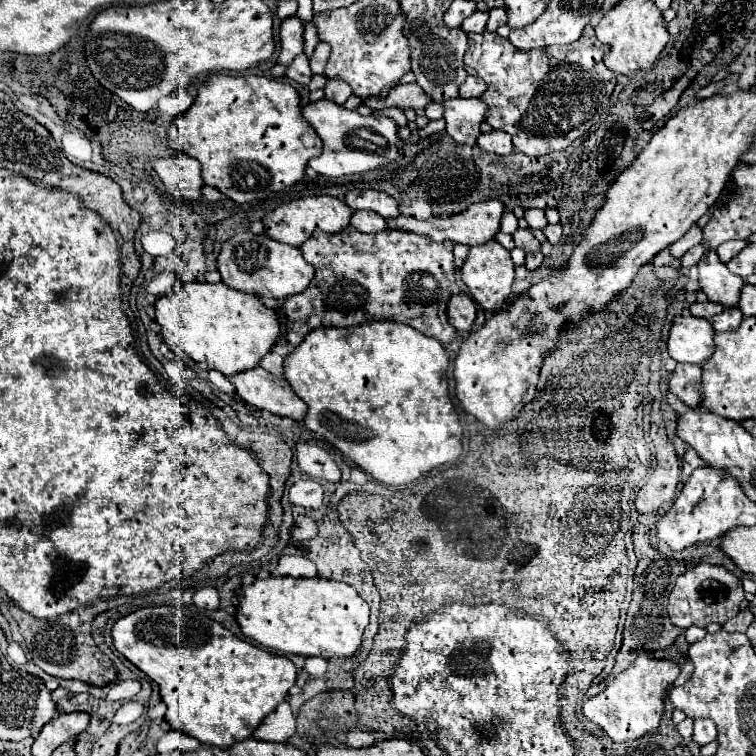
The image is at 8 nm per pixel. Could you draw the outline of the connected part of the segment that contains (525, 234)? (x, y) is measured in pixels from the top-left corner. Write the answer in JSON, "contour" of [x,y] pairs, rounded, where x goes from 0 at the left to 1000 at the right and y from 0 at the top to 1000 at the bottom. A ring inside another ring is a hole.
{"contour":[[[683,303],[680,306],[680,321],[683,327],[693,329],[696,335],[704,335],[704,332],[714,332],[714,319],[704,311],[701,303]]]}

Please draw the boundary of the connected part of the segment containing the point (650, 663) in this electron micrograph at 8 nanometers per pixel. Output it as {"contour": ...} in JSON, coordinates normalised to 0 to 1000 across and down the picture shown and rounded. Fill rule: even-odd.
{"contour":[[[847,866],[828,888],[812,896],[796,917],[772,927],[770,946],[788,956],[812,983],[828,983],[865,970],[878,940],[878,917],[894,901],[899,885],[889,874],[868,874],[860,866]]]}

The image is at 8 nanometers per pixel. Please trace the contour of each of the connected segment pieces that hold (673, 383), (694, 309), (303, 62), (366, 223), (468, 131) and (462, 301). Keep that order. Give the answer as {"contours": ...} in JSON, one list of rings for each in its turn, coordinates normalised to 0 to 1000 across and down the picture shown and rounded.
{"contours":[[[[897,480],[886,499],[886,517],[910,538],[929,536],[929,485]]],[[[931,398],[931,401],[915,401],[913,403],[913,414],[918,417],[918,419],[934,419],[934,422],[942,422],[944,417],[950,417],[950,414],[955,414],[958,411],[958,406],[955,403],[944,403],[944,401],[939,401],[939,398]]],[[[399,70],[399,75],[392,75],[386,81],[386,86],[381,89],[378,99],[384,104],[389,104],[392,110],[399,110],[399,112],[407,112],[410,104],[413,104],[413,94],[410,94],[410,83],[407,83],[407,75]]],[[[468,279],[463,295],[466,295],[476,308],[497,308],[497,306],[513,303],[511,292],[508,292],[505,287],[500,287],[500,282],[489,282],[489,279]]],[[[601,131],[587,136],[587,157],[590,157],[590,176],[603,189],[627,192],[630,184],[638,179],[635,165],[643,160],[643,136],[638,131]]],[[[606,388],[606,390],[598,390],[593,396],[593,422],[595,427],[614,443],[619,443],[624,438],[624,430],[627,430],[627,422],[630,422],[630,398],[622,393],[622,390],[614,390],[614,388]]]]}

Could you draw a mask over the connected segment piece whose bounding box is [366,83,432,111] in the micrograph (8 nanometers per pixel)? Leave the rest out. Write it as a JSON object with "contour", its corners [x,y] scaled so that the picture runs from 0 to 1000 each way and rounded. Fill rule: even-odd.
{"contour":[[[537,110],[537,112],[524,112],[508,131],[487,131],[484,139],[492,144],[511,144],[511,142],[524,142],[529,147],[534,144],[563,144],[571,136],[571,128],[563,126],[553,112]]]}

